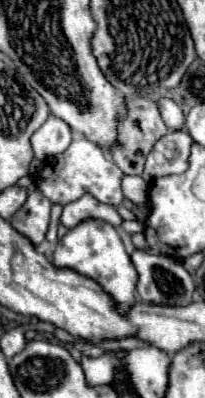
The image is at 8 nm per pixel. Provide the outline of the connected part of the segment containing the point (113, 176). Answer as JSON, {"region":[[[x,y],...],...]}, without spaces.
{"region":[[[77,138],[61,156],[53,158],[49,176],[43,176],[43,172],[35,176],[35,188],[43,196],[47,196],[51,202],[59,202],[63,206],[67,202],[77,200],[83,194],[93,194],[103,204],[119,206],[123,202],[121,178],[123,178],[123,172],[113,164],[113,160],[107,156],[107,152],[103,152],[103,148],[93,144],[91,140]]]}

